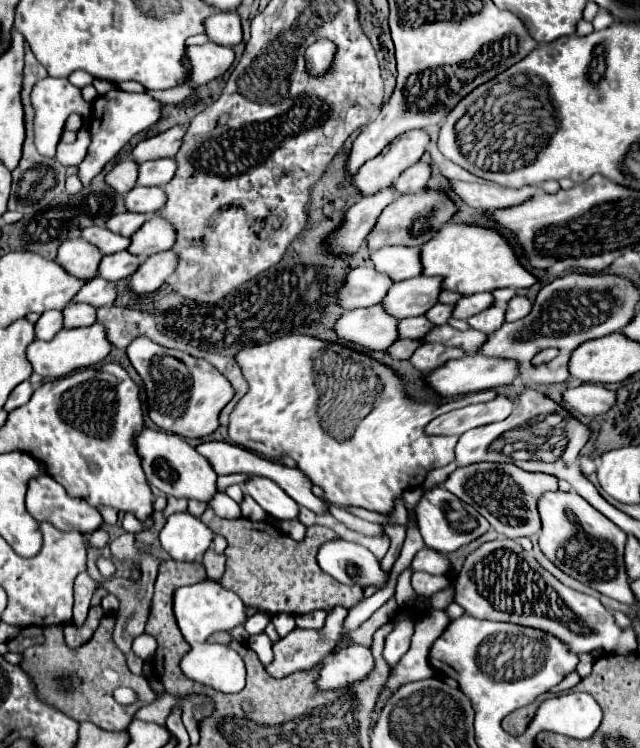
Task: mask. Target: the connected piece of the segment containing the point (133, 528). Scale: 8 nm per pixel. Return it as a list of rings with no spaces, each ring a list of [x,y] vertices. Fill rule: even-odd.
[[[126,515],[124,521],[122,521],[122,525],[124,525],[124,529],[126,529],[128,533],[142,533],[142,531],[146,531],[146,529],[152,529],[154,519],[148,517],[148,521],[140,521],[140,519],[136,519],[134,515]]]

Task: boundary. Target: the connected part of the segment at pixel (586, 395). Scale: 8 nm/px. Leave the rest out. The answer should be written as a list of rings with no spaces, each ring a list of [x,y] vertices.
[[[580,385],[564,393],[564,405],[578,415],[602,415],[616,401],[616,393],[604,385]]]

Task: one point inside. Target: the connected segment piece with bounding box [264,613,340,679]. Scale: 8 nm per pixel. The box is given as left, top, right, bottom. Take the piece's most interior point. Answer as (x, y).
(301, 649)

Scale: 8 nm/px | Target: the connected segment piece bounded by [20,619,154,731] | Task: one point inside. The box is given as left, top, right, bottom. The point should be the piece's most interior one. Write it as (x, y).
(80, 683)

